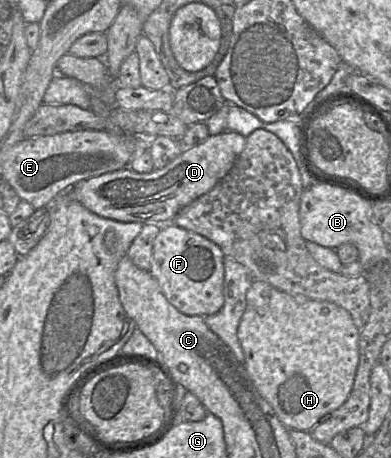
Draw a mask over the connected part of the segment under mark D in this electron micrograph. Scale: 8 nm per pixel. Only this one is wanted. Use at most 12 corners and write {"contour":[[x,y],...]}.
{"contour":[[209,135],[162,169],[79,181],[98,216],[164,225],[234,166],[246,138]]}

